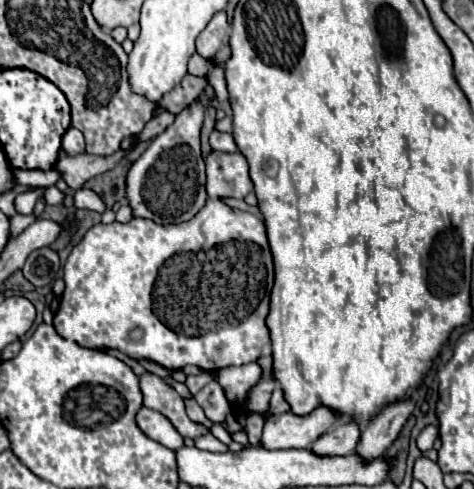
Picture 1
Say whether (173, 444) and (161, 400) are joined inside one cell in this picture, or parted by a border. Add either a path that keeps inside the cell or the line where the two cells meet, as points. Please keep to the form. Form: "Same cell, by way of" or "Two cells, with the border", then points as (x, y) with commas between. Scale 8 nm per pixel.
Two cells, with the border (143, 405), (166, 416), (172, 423), (172, 426), (174, 426), (175, 431), (178, 431), (179, 435), (183, 437)

